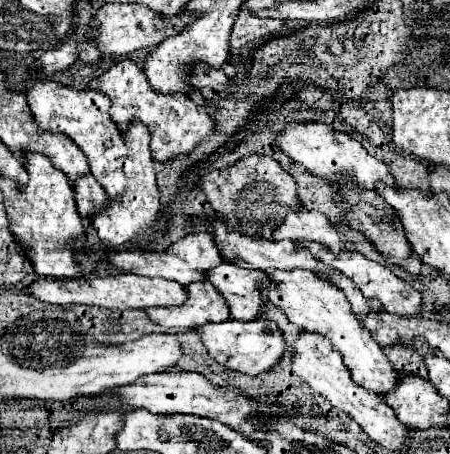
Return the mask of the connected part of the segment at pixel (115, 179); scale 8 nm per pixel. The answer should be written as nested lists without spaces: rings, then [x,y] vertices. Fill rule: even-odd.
[[[27,75],[25,89],[27,89],[29,107],[35,115],[37,125],[45,131],[65,133],[67,137],[71,137],[79,145],[79,149],[85,153],[91,173],[103,185],[107,197],[117,199],[127,187],[125,173],[123,173],[123,159],[127,155],[127,147],[121,141],[121,131],[109,117],[111,101],[95,89],[65,87],[53,79],[39,81],[35,75]]]

